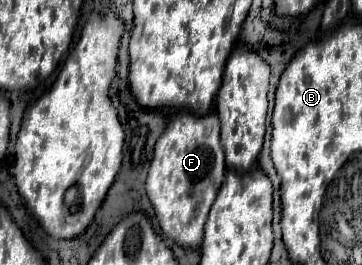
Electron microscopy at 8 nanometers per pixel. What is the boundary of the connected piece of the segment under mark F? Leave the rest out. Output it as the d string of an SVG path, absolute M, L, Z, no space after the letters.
M177 113L157 141L155 155L147 173L145 191L155 209L163 235L169 235L181 247L199 249L203 243L203 227L209 209L225 177L225 155L221 151L217 115L197 117L193 113Z

